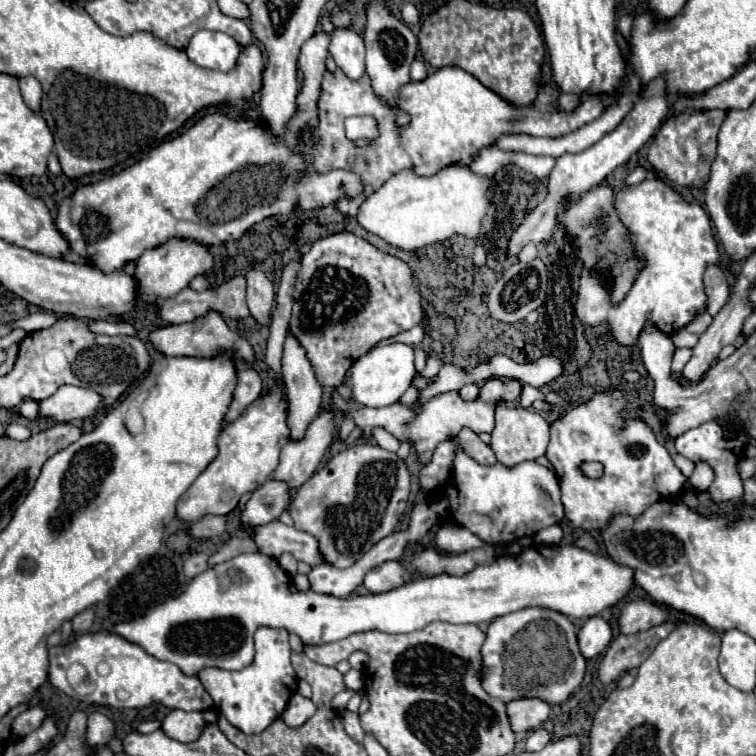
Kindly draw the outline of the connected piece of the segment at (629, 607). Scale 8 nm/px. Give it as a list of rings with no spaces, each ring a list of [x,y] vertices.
[[[629,601],[623,605],[619,615],[619,633],[633,635],[645,629],[651,629],[655,625],[661,625],[665,621],[667,613],[651,601]]]

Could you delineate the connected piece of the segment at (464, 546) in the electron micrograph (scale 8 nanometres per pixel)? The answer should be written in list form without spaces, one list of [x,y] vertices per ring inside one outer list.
[[[443,525],[435,535],[435,547],[443,553],[465,553],[487,545],[475,533],[457,525]]]

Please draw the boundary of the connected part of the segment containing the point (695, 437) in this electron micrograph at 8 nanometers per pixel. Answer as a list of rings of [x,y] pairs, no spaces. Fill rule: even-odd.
[[[709,421],[709,425],[701,425],[701,429],[691,429],[689,433],[683,433],[681,437],[677,437],[675,447],[677,447],[677,453],[687,457],[689,461],[709,461],[709,465],[713,465],[715,481],[709,487],[711,499],[715,499],[715,501],[735,501],[735,499],[743,497],[743,481],[737,473],[737,463],[743,455],[745,433],[739,433],[737,437],[727,439],[725,429],[721,429],[721,425],[717,421]]]

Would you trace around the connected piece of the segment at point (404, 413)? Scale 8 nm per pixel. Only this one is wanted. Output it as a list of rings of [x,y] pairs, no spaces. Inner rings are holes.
[[[491,377],[481,385],[479,397],[475,401],[465,401],[465,399],[461,399],[461,395],[457,391],[447,391],[447,393],[441,393],[441,395],[431,397],[427,401],[415,399],[413,403],[393,403],[385,409],[369,409],[369,407],[363,407],[359,403],[355,403],[355,401],[343,399],[339,395],[339,391],[335,389],[333,395],[331,395],[331,409],[341,413],[345,419],[353,419],[353,423],[361,429],[363,439],[371,439],[373,429],[383,427],[393,437],[397,437],[401,443],[409,441],[415,447],[419,461],[423,465],[427,465],[433,457],[435,447],[441,441],[453,439],[463,427],[469,427],[477,435],[491,433],[495,429],[495,407],[503,401],[517,401],[519,395],[521,395],[519,381]]]

